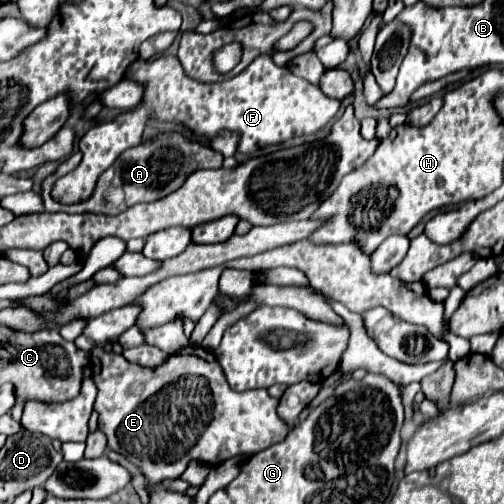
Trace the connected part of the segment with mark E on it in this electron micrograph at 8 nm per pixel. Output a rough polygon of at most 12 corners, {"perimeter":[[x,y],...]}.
{"perimeter":[[91,350],[99,430],[149,482],[289,434],[215,354]]}

